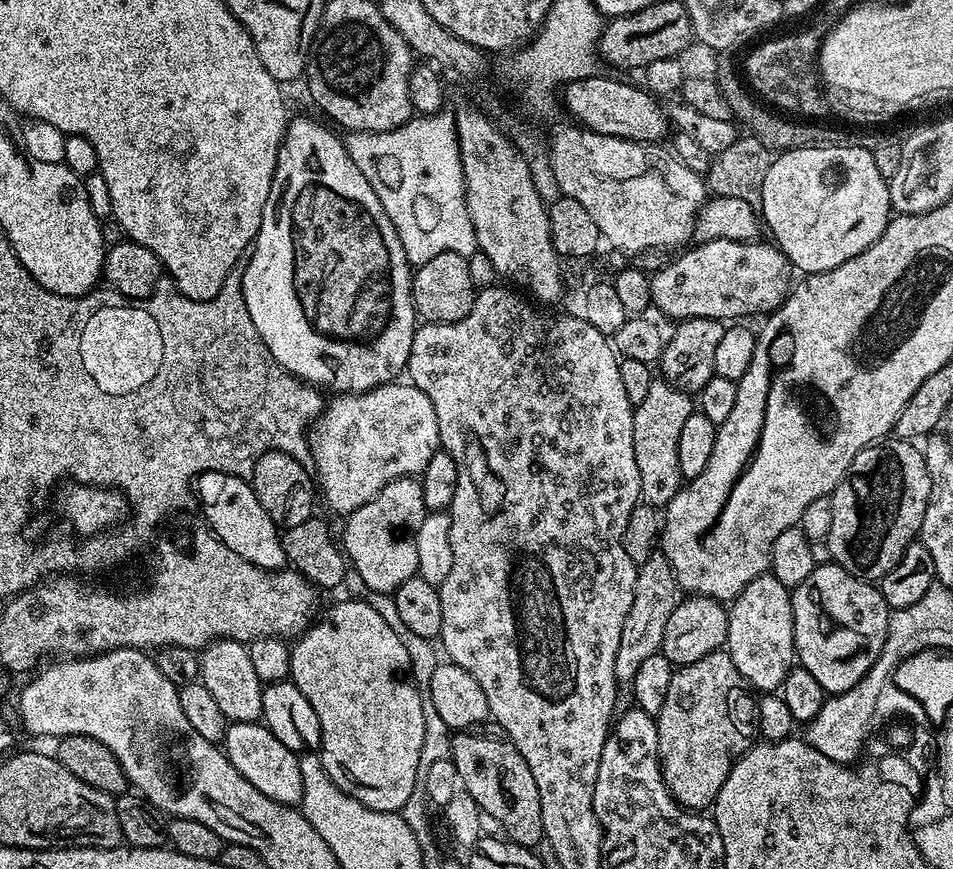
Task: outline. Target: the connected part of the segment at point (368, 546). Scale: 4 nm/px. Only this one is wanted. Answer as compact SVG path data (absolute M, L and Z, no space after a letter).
M403 476L378 490L370 502L358 506L358 510L347 513L344 535L342 537L342 551L350 568L358 572L359 577L366 582L370 590L395 593L402 582L406 582L418 570L418 550L416 549L416 531L422 526L422 518L426 509L422 498L422 486L419 479Z

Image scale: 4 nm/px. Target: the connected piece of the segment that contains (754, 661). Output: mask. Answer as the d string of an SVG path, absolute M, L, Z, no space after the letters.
M771 574L754 578L754 582L747 584L739 592L735 600L731 601L728 608L728 639L726 641L726 650L730 654L734 666L738 666L738 674L742 674L742 678L757 693L775 693L780 685L783 684L786 674L794 667L797 655L796 639L794 638L792 593L789 588L782 586L782 582L778 582L778 578L774 578Z

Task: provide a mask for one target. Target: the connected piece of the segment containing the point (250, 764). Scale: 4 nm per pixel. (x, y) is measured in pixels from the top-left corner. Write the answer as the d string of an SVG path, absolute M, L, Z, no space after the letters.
M238 722L229 723L222 741L222 751L228 760L254 786L254 790L262 790L266 798L274 802L282 802L293 806L299 805L302 798L302 770L300 756L291 752L263 723Z

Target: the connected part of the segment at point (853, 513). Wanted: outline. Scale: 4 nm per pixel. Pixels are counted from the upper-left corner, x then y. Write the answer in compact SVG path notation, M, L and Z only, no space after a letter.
M895 438L870 444L856 455L850 470L841 478L831 497L834 519L830 521L827 542L833 561L859 580L878 582L887 572L894 570L894 566L898 566L898 558L902 558L906 546L919 537L930 498L930 474L926 470L923 451L915 443Z

